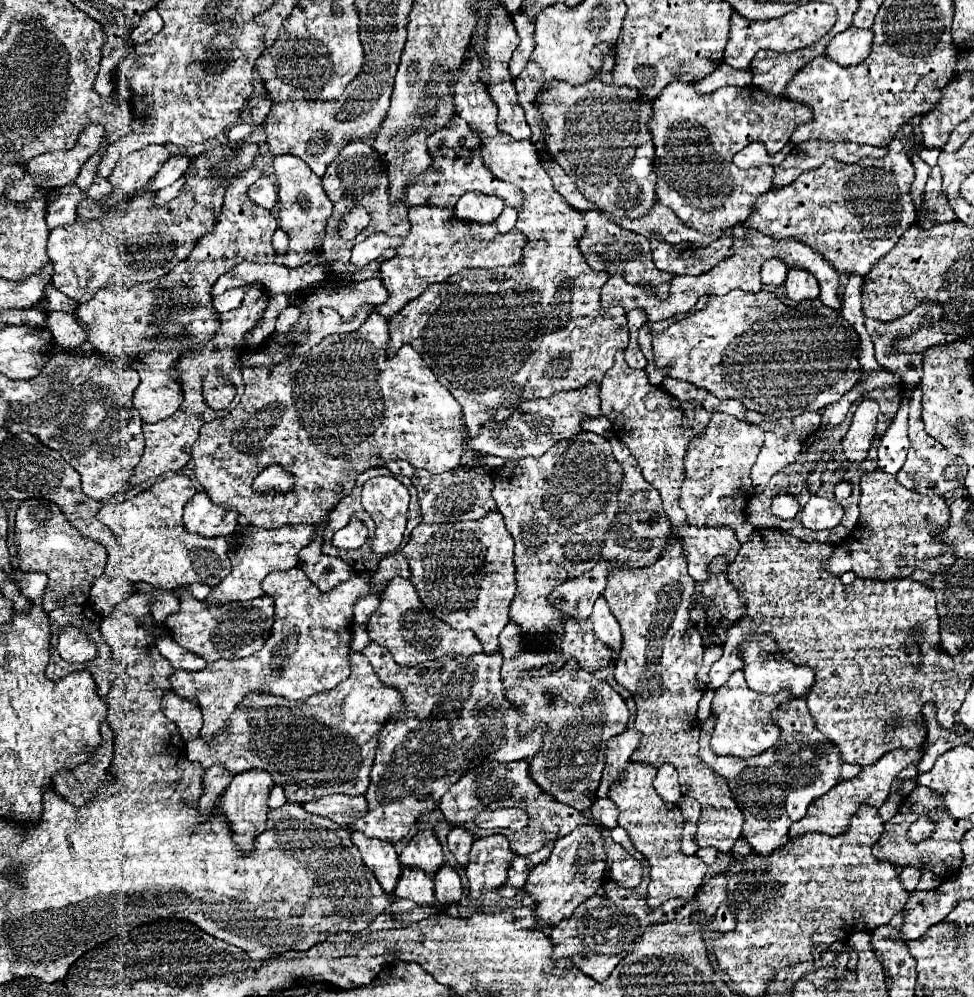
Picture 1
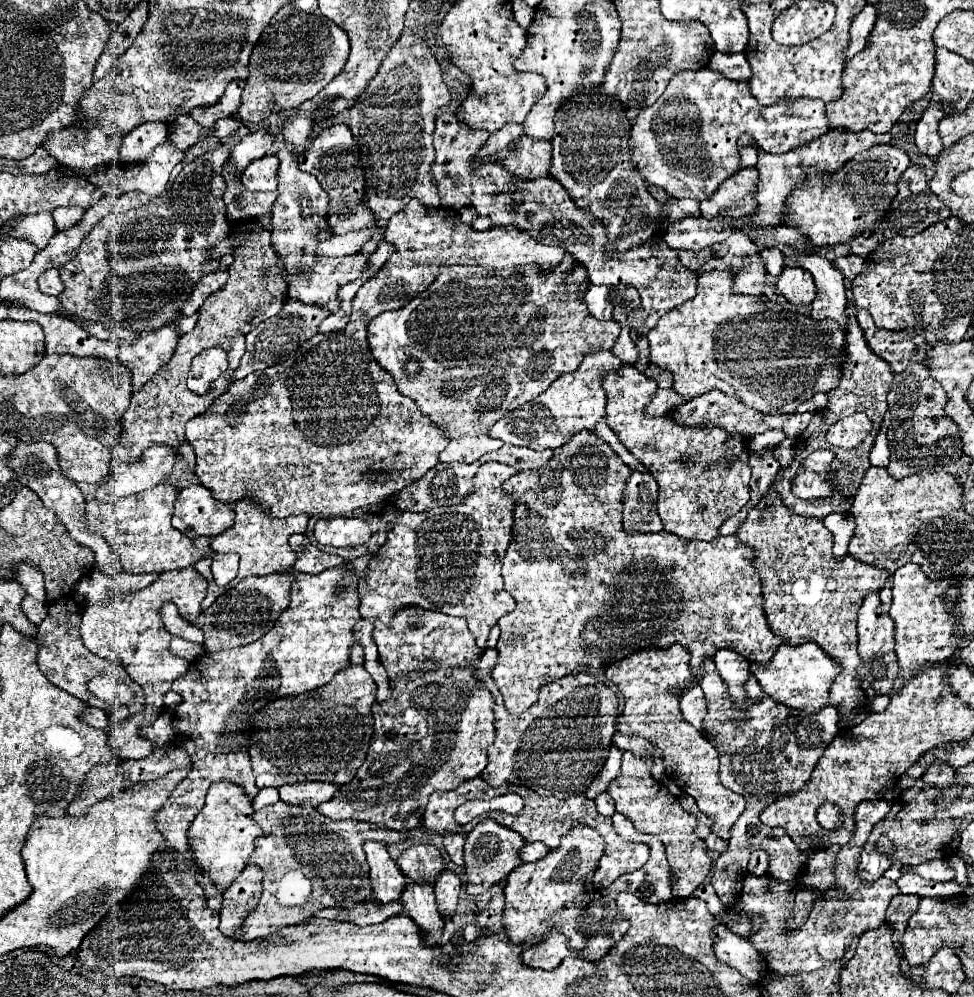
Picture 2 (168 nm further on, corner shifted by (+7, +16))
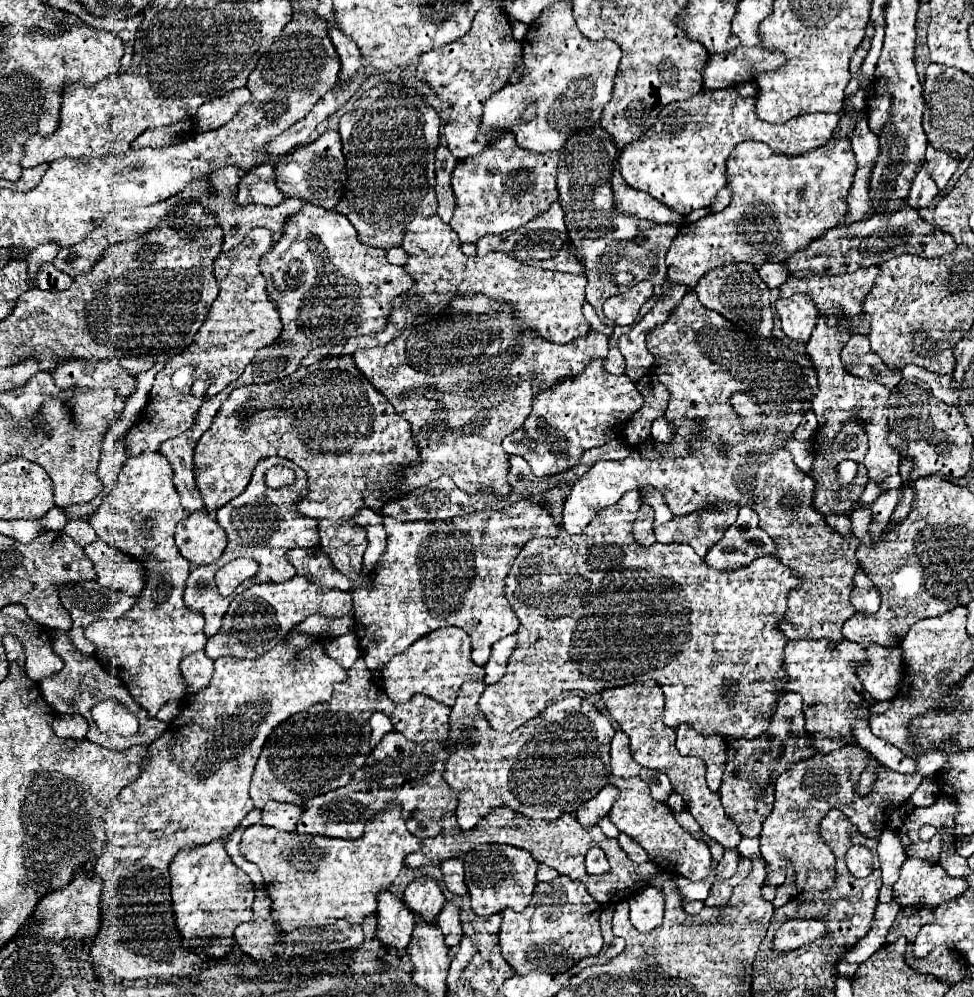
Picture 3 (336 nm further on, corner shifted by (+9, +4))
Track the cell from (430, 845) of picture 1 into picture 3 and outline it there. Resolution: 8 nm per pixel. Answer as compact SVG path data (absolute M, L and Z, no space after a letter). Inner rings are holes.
M423 876L419 880L413 880L405 890L405 906L421 916L425 922L435 922L435 916L441 912L445 904L445 896L437 882L429 876Z

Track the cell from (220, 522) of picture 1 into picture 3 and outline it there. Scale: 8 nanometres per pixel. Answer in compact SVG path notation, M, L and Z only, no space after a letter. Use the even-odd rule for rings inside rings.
M205 512L189 514L183 524L177 524L175 544L183 558L193 564L213 564L227 546L225 530Z

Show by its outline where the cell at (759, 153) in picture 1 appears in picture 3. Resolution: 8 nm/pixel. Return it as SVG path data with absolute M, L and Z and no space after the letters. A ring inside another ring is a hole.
M723 188L723 190L717 194L715 202L709 206L709 210L711 210L711 212L721 212L729 202L731 202L731 192L729 192L729 188Z

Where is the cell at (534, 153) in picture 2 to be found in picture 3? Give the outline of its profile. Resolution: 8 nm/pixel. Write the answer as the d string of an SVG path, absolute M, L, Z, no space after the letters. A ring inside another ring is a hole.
M501 132L489 146L465 160L459 160L451 178L455 194L455 212L451 228L461 242L477 244L487 234L503 234L517 230L529 220L545 214L549 206L559 198L557 192L557 166L561 152L537 154L517 146L511 132Z

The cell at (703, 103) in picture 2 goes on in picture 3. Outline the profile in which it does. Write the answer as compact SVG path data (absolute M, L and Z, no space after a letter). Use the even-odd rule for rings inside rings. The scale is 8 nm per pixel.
M723 88L717 92L699 92L699 96L665 106L661 110L661 116L657 116L653 128L645 136L641 136L641 140L635 140L633 144L629 144L629 148L625 148L625 152L619 154L619 168L629 186L651 194L655 200L669 206L677 214L687 216L697 208L707 208L715 200L717 192L727 186L725 160L739 142L759 140L769 144L769 148L775 148L775 152L785 152L787 156L799 156L799 152L825 146L831 140L837 122L839 114L821 112L821 114L797 116L785 124L769 124L757 118L755 98L743 98L735 88Z

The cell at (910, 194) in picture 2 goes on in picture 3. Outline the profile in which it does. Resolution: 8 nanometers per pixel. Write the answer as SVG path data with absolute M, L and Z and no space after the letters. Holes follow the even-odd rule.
M903 204L901 212L895 212L893 216L871 216L869 220L843 224L829 230L825 238L815 240L813 244L809 244L809 248L789 256L785 266L795 278L809 278L815 274L839 276L839 274L847 274L859 268L879 266L885 260L893 256L901 256L901 254L915 254L921 258L941 258L945 254L951 254L955 246L957 244L949 234L927 224L925 220L919 218L919 212L913 212L907 204ZM849 240L853 240L851 246L849 246Z

